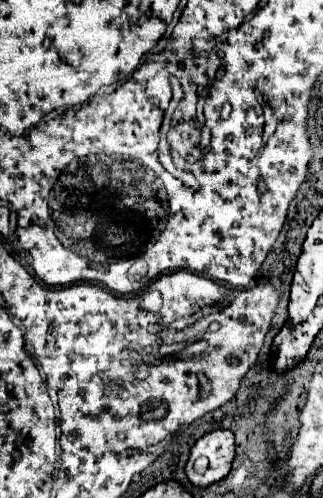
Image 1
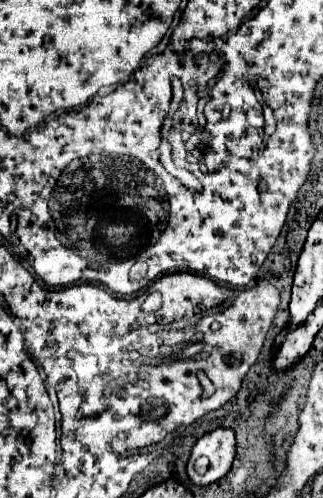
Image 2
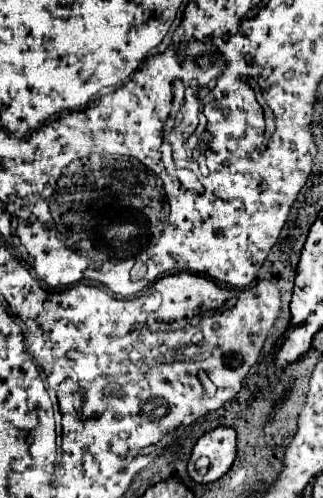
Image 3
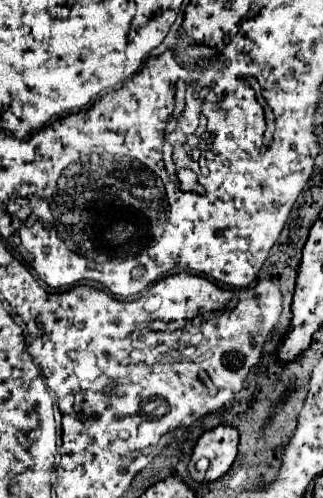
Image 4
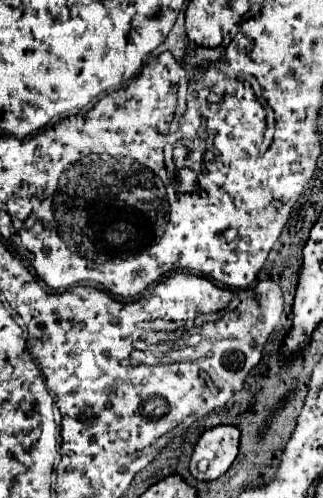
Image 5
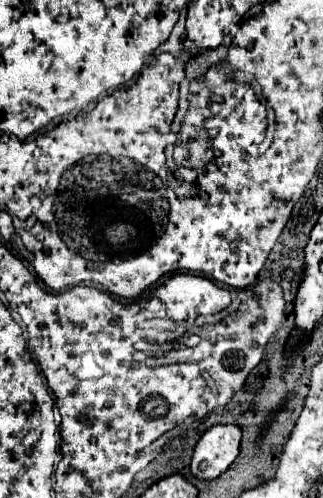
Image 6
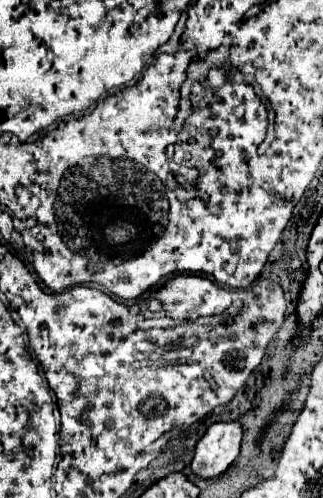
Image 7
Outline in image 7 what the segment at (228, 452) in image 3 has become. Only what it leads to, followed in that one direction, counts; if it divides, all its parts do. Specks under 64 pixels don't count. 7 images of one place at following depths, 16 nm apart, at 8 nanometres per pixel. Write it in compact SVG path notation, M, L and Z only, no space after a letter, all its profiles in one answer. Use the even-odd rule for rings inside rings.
M218 422L212 424L196 444L192 470L200 478L216 478L236 460L242 442L242 424Z

